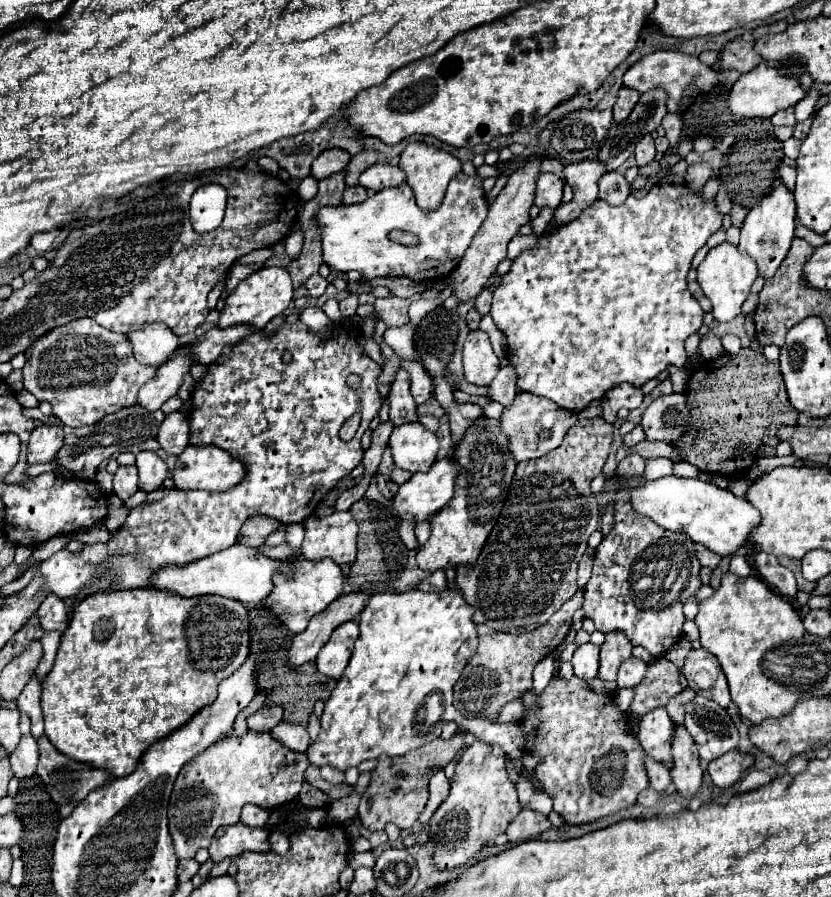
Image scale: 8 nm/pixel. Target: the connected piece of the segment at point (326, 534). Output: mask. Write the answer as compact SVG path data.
M333 512L323 518L305 520L305 540L301 554L307 560L331 558L337 564L355 562L357 524L349 512Z

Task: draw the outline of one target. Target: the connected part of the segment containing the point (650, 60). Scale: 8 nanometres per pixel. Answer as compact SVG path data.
M671 50L653 52L653 54L643 56L623 76L623 86L633 88L637 92L647 92L651 88L663 88L665 94L669 96L669 104L667 104L669 112L679 112L679 98L681 98L683 90L691 84L695 84L703 92L709 92L717 84L717 72L713 68L705 66L703 62L699 62L697 56L689 56L683 52L671 52Z

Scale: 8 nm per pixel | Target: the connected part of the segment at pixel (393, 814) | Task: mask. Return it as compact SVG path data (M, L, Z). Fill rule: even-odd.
M457 734L453 736L451 740L441 740L441 738L435 738L433 742L413 750L413 752L407 752L407 756L401 756L401 758L379 758L379 766L371 772L373 774L373 780L371 780L371 786L365 790L363 798L361 798L361 804L359 804L359 820L361 824L369 830L369 832L377 832L377 830L385 830L385 826L389 822L397 824L401 830L409 830L419 814L423 812L425 808L425 802L427 802L427 784L429 784L429 778L433 776L433 772L441 770L447 762L451 762L461 744L463 744L463 734Z

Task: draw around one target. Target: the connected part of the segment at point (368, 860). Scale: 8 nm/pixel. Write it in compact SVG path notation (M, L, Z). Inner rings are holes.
M353 848L349 850L350 857L348 860L349 866L356 870L359 867L373 867L375 865L375 857L373 851L359 853L356 852Z

